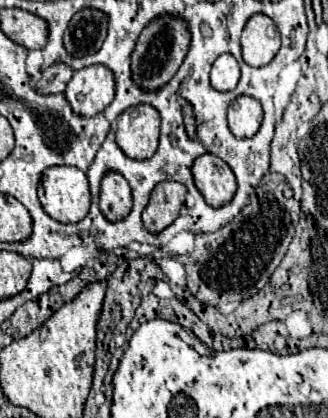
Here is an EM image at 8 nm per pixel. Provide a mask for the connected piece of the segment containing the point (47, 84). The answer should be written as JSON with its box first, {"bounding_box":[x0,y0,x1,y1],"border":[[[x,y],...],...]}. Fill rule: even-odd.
{"bounding_box":[36,63,72,93],"border":[[[54,63],[42,71],[40,79],[36,81],[36,89],[40,93],[60,93],[66,89],[68,81],[72,79],[72,69],[66,63]]]}

